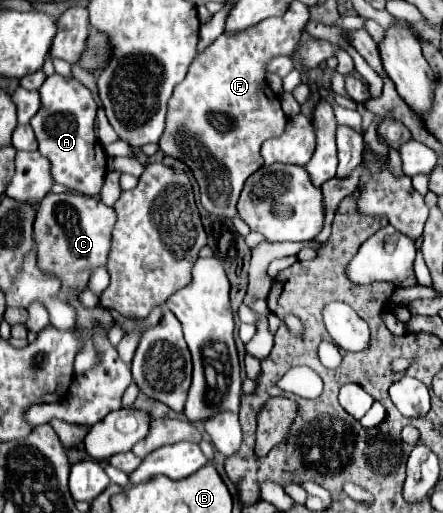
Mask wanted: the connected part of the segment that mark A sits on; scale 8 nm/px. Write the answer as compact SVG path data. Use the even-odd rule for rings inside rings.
M52 75L40 87L42 107L32 117L30 125L38 139L38 151L52 163L52 177L56 183L84 195L98 195L106 175L106 155L94 135L94 115L98 105L90 91L76 79Z

